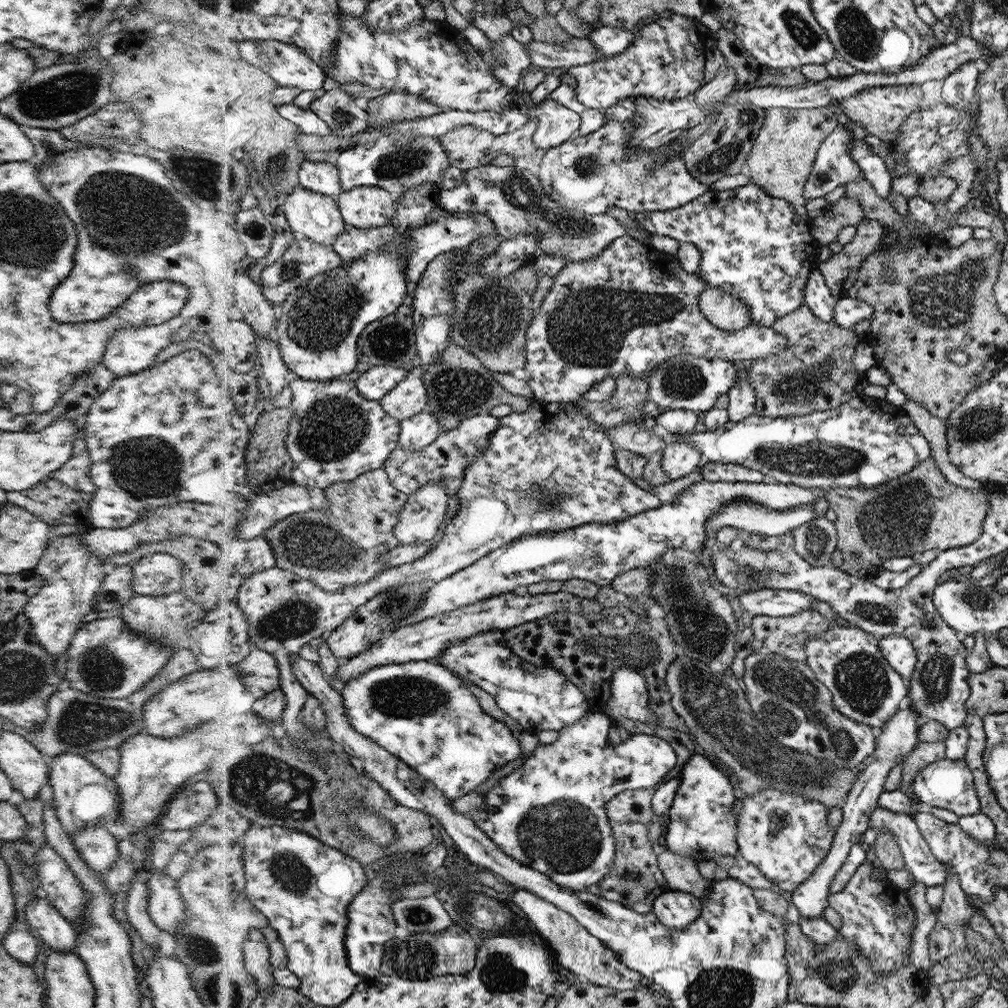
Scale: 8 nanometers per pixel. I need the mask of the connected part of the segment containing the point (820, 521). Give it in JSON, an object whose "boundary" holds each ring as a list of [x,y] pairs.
{"boundary":[[[818,517],[808,524],[796,527],[793,532],[792,548],[812,567],[831,563],[837,547],[835,524],[825,517]]]}

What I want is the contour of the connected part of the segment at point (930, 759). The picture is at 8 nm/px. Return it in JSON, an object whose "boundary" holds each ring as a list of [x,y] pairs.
{"boundary":[[[936,742],[932,744],[920,743],[908,756],[906,756],[902,771],[902,784],[900,791],[904,792],[910,799],[914,799],[912,794],[912,781],[918,775],[918,772],[928,767],[938,760],[945,759],[947,748],[945,742]]]}

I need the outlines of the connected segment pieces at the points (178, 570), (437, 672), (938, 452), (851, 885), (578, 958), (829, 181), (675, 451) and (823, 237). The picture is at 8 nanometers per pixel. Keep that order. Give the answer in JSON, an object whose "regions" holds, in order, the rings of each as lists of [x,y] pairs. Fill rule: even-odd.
{"regions":[[[[155,552],[133,562],[131,567],[137,594],[160,596],[181,590],[183,564],[177,556]]],[[[413,660],[378,666],[346,684],[342,694],[346,712],[356,732],[362,732],[391,754],[411,764],[450,800],[458,800],[473,793],[476,786],[490,778],[496,768],[506,766],[520,754],[518,738],[514,738],[506,725],[482,711],[467,680],[436,660]]],[[[907,400],[903,404],[906,414],[912,419],[916,428],[926,437],[931,446],[930,459],[934,461],[940,471],[946,476],[952,484],[960,485],[965,489],[972,489],[980,492],[982,489],[990,489],[989,486],[983,486],[980,482],[968,478],[954,466],[949,459],[948,441],[946,438],[946,424],[944,420],[932,416],[923,404]]],[[[864,862],[860,868],[852,875],[848,884],[837,893],[829,893],[829,907],[833,908],[842,917],[842,926],[840,934],[850,943],[857,946],[857,951],[865,956],[872,966],[874,972],[883,972],[883,974],[891,974],[895,972],[899,966],[911,963],[911,954],[913,951],[912,933],[915,921],[915,912],[909,899],[907,889],[894,886],[892,879],[889,877],[882,880],[875,879],[873,875],[873,864]]],[[[518,889],[512,893],[513,903],[524,912],[524,918],[544,938],[550,940],[558,952],[558,963],[580,978],[614,990],[634,990],[640,987],[641,974],[618,960],[617,954],[602,941],[592,936],[571,914],[542,900],[533,892]]],[[[841,125],[823,140],[803,188],[807,200],[824,197],[837,186],[865,178],[849,155],[851,144],[856,139],[852,135],[848,127]]],[[[678,441],[665,445],[662,466],[671,480],[694,472],[704,461],[704,456],[690,441]]],[[[841,197],[832,203],[830,210],[812,220],[812,236],[820,246],[828,246],[838,240],[838,232],[845,226],[861,226],[865,219],[860,202],[854,197]]]]}

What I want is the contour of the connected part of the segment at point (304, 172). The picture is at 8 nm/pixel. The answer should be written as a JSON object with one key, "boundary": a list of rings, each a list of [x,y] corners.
{"boundary":[[[307,159],[300,171],[301,184],[320,194],[338,197],[344,191],[342,173],[337,163]]]}

